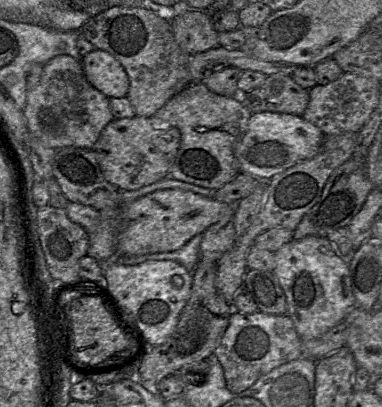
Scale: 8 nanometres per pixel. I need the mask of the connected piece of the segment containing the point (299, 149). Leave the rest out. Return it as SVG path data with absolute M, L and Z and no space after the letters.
M261 112L251 115L248 127L235 148L241 173L267 182L296 163L314 157L325 139L323 132L302 116Z

